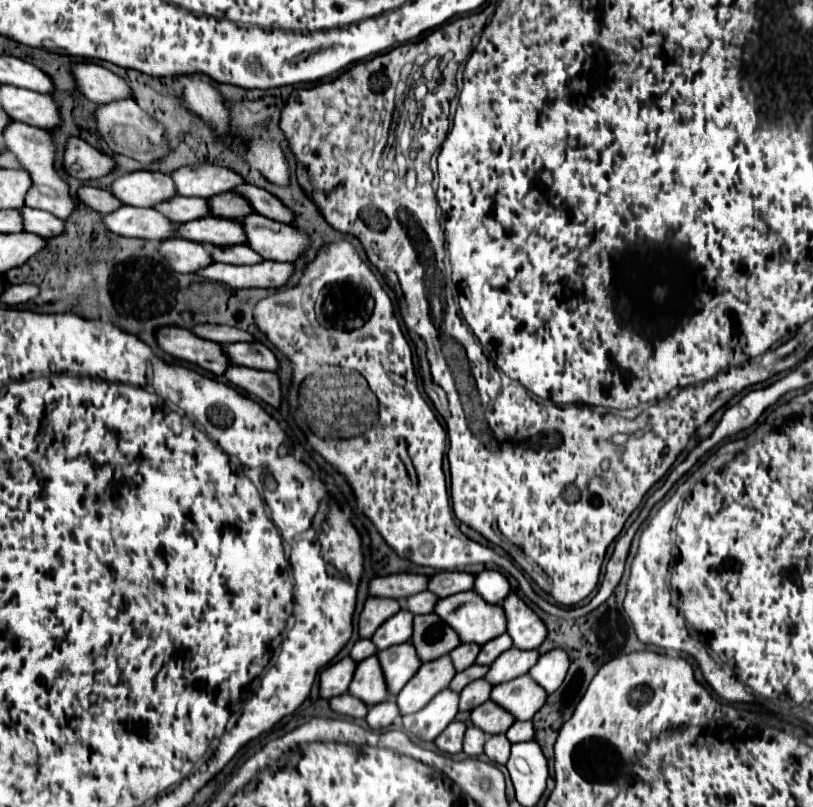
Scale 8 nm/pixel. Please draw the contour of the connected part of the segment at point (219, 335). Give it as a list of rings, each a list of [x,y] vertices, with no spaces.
[[[200,324],[194,326],[190,330],[192,334],[196,334],[198,338],[206,338],[218,344],[230,344],[230,342],[248,342],[254,340],[248,332],[238,330],[238,328],[230,328],[230,326],[214,326],[214,324]]]

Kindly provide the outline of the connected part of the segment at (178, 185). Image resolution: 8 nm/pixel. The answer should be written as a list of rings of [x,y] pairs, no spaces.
[[[196,164],[174,170],[172,182],[178,196],[208,198],[212,194],[232,190],[232,186],[236,186],[236,182],[244,182],[244,178],[228,168],[212,164]]]

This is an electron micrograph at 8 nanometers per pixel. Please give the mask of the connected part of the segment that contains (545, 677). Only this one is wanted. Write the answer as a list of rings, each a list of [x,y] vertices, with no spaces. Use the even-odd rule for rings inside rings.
[[[550,650],[538,658],[530,668],[530,678],[538,682],[548,694],[554,692],[568,672],[568,654],[564,650]]]

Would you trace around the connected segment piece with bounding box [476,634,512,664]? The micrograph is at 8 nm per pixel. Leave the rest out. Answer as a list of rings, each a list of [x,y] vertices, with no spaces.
[[[502,634],[490,642],[486,642],[480,652],[478,652],[478,658],[476,658],[476,664],[492,664],[504,650],[512,648],[512,640],[508,638],[508,634]]]

